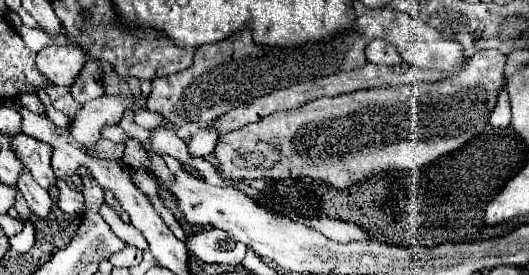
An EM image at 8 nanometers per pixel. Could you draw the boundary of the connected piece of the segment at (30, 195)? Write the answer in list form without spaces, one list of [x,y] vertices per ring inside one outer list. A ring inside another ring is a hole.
[[[28,171],[22,173],[22,177],[18,179],[16,187],[18,187],[20,193],[24,195],[24,199],[28,201],[30,211],[32,211],[36,217],[46,219],[48,213],[52,211],[52,199],[50,199],[48,191],[42,189],[42,187],[32,179],[32,175],[30,175]]]

